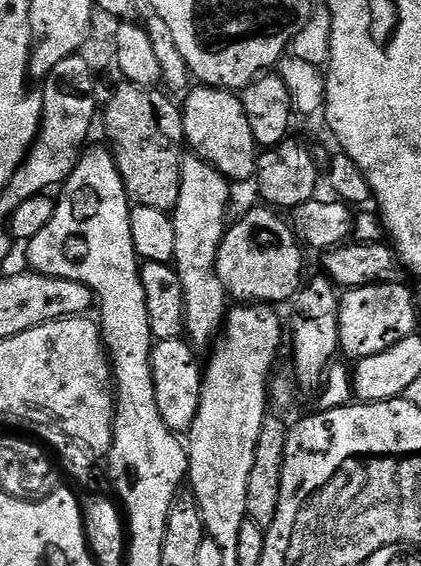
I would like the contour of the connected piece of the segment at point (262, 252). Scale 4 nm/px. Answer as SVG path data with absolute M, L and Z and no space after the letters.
M258 205L253 211L247 213L242 220L238 223L232 224L232 226L226 230L223 241L219 245L219 253L217 254L217 260L215 261L215 269L217 271L219 281L223 285L226 296L228 296L230 300L237 299L233 301L236 301L241 305L278 305L277 303L281 303L283 301L285 301L285 303L290 302L293 296L301 289L303 285L303 278L301 279L301 275L303 273L303 255L301 251L303 252L303 249L297 238L294 237L292 226L288 223L288 220L286 218L284 220L281 215L282 212L280 210L274 209L268 205Z

